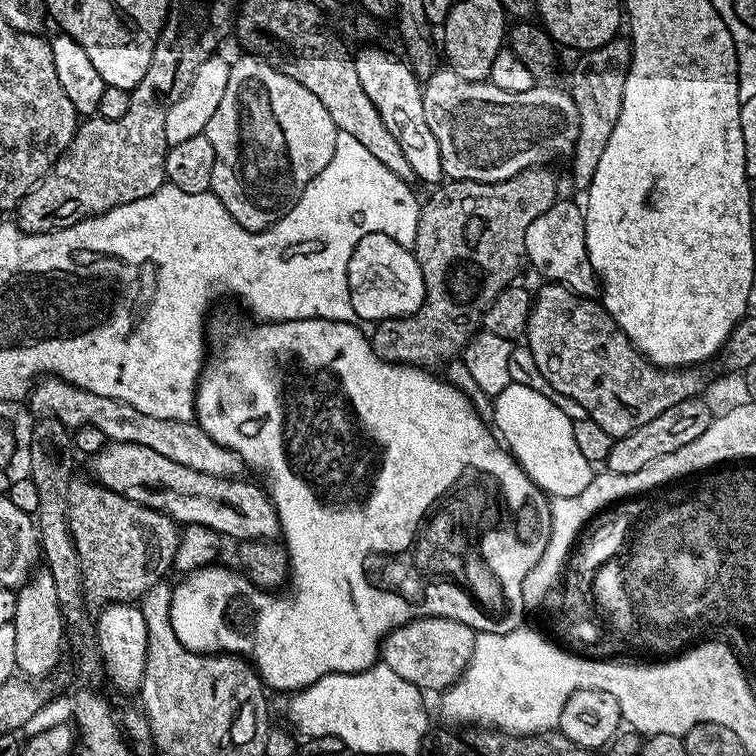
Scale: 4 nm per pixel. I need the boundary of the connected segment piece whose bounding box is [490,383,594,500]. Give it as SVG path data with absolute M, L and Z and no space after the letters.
M511 383L506 386L506 390L491 397L490 404L492 404L490 424L495 435L520 464L521 470L540 487L541 492L561 500L562 498L574 498L574 494L582 494L582 490L590 486L594 475L594 465L578 451L578 445L574 443L574 422L566 418L562 410L558 410L558 406L552 401L548 392L539 392L530 386Z

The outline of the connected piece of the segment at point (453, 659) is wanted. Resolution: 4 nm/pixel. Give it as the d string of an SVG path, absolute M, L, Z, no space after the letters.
M421 616L418 620L406 622L384 638L382 663L425 693L440 694L466 670L474 654L477 635L474 629L462 622L437 616Z

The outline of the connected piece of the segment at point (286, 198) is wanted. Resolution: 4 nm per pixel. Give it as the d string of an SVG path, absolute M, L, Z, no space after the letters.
M241 55L241 60L231 61L230 82L226 82L226 94L218 102L218 110L204 128L203 135L210 138L214 146L214 174L210 191L222 202L234 222L251 232L260 232L282 219L306 186L322 170L326 162L334 158L336 133L334 118L326 114L326 106L306 90L306 86L286 78L274 65L259 56Z

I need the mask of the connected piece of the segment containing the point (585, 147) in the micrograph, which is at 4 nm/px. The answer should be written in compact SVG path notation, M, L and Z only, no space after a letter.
M617 38L583 53L579 59L572 72L570 85L572 101L578 110L578 134L570 153L570 161L572 184L584 190L594 178L594 170L598 170L598 158L602 158L602 150L606 150L606 142L610 142L614 122L618 122L618 114L622 110L622 94L632 61L632 45L627 39Z

